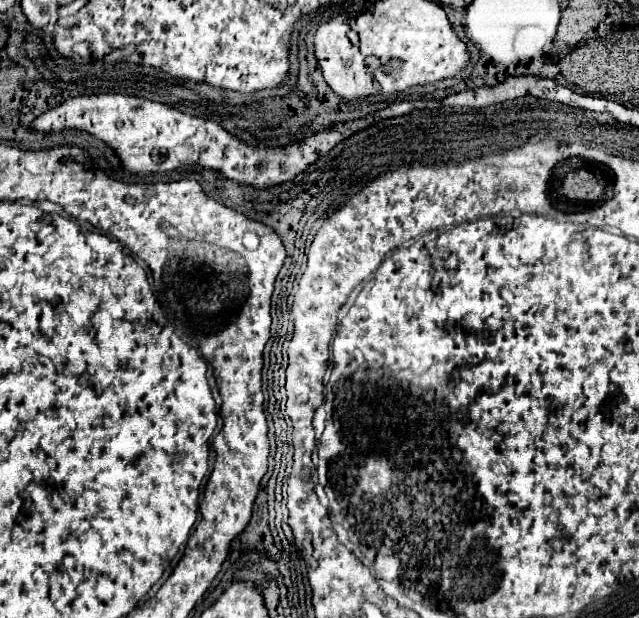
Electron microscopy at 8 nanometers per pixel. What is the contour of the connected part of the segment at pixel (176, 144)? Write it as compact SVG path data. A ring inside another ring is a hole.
M94 95L64 101L62 105L34 119L30 129L42 135L60 133L64 129L86 131L98 141L106 143L116 153L120 167L128 173L168 173L186 165L200 165L204 169L218 171L224 179L238 185L272 189L282 183L294 181L296 175L304 173L308 165L326 157L340 141L366 129L368 121L370 119L336 125L332 129L316 133L314 137L308 137L304 143L288 145L284 149L256 149L226 133L218 123L184 115L168 105L150 103L148 99L130 95Z

